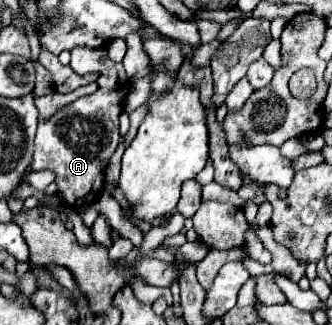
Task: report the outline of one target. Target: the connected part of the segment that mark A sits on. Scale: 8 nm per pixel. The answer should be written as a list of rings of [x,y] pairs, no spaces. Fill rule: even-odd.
[[[40,48],[40,64],[51,72],[54,88],[60,93],[70,93],[78,88],[78,74],[86,74],[79,76],[80,86],[96,81],[98,84],[98,90],[92,96],[78,98],[76,102],[64,106],[50,120],[40,120],[38,134],[34,140],[36,150],[34,150],[32,170],[34,172],[46,170],[46,168],[52,170],[56,174],[58,196],[70,208],[82,208],[90,194],[96,196],[102,192],[104,168],[120,142],[118,116],[122,112],[124,98],[128,96],[130,82],[128,82],[128,76],[122,64],[112,62],[106,56],[106,48],[96,48],[96,50],[94,48],[74,48],[72,62],[70,62],[72,69],[69,65],[60,64],[58,56],[50,54],[46,48]],[[73,70],[76,70],[78,74]],[[112,70],[114,70],[114,80],[112,80]],[[90,74],[98,74],[98,76],[92,80]]]

